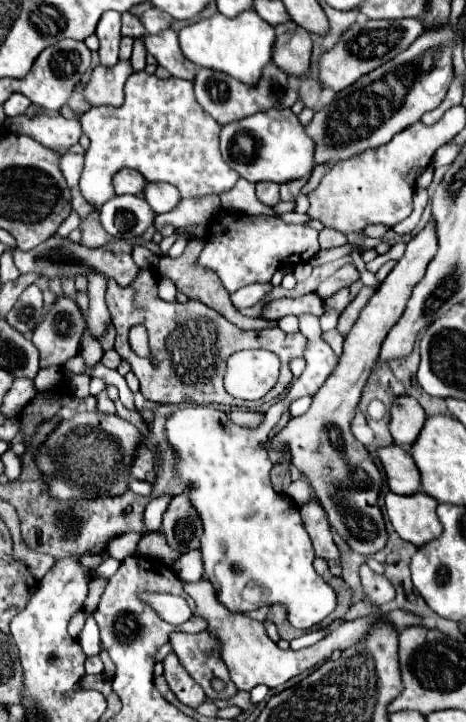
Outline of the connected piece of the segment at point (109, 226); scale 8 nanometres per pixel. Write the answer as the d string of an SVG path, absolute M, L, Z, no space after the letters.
M113 196L101 206L101 226L113 238L125 240L141 236L153 222L155 212L141 196Z

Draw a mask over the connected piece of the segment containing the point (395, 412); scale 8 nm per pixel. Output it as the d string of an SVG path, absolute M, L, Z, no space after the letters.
M403 394L393 400L389 418L391 418L389 430L393 434L395 444L401 448L411 448L411 444L417 440L427 416L415 398Z

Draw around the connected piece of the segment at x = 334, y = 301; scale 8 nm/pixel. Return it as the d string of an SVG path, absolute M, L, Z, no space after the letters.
M339 290L335 296L325 300L325 308L335 308L335 310L345 310L349 304L349 290Z

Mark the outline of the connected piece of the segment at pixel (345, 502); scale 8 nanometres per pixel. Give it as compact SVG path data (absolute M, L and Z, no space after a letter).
M429 222L425 230L413 236L413 240L407 244L403 258L397 262L397 266L389 272L379 290L359 312L357 322L345 338L339 364L313 396L311 408L305 414L291 418L289 424L273 440L269 440L269 448L273 446L281 454L289 448L293 466L297 466L309 478L311 488L315 490L323 510L327 512L329 524L341 534L341 538L351 546L351 550L363 556L379 552L387 542L385 520L377 504L383 476L365 446L353 438L349 424L355 416L355 406L359 404L361 390L375 362L379 360L383 340L393 328L393 324L401 318L413 286L423 278L425 266L429 264L435 252L437 236L433 222Z

